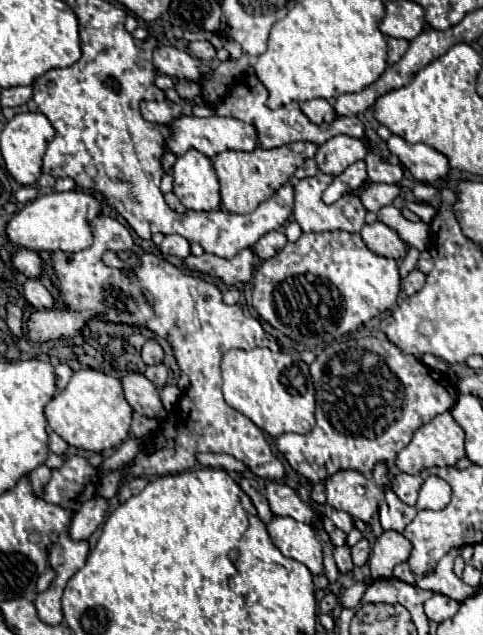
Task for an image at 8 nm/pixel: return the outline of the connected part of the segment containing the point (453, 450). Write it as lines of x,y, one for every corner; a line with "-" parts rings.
443,413
437,415
433,421
429,421
427,425
419,427
411,439
411,443
397,455
395,465
409,475
417,475
423,469
431,469
431,467
445,467
445,465
457,465
459,459
465,457
465,431
459,427
459,423
451,417
451,413

